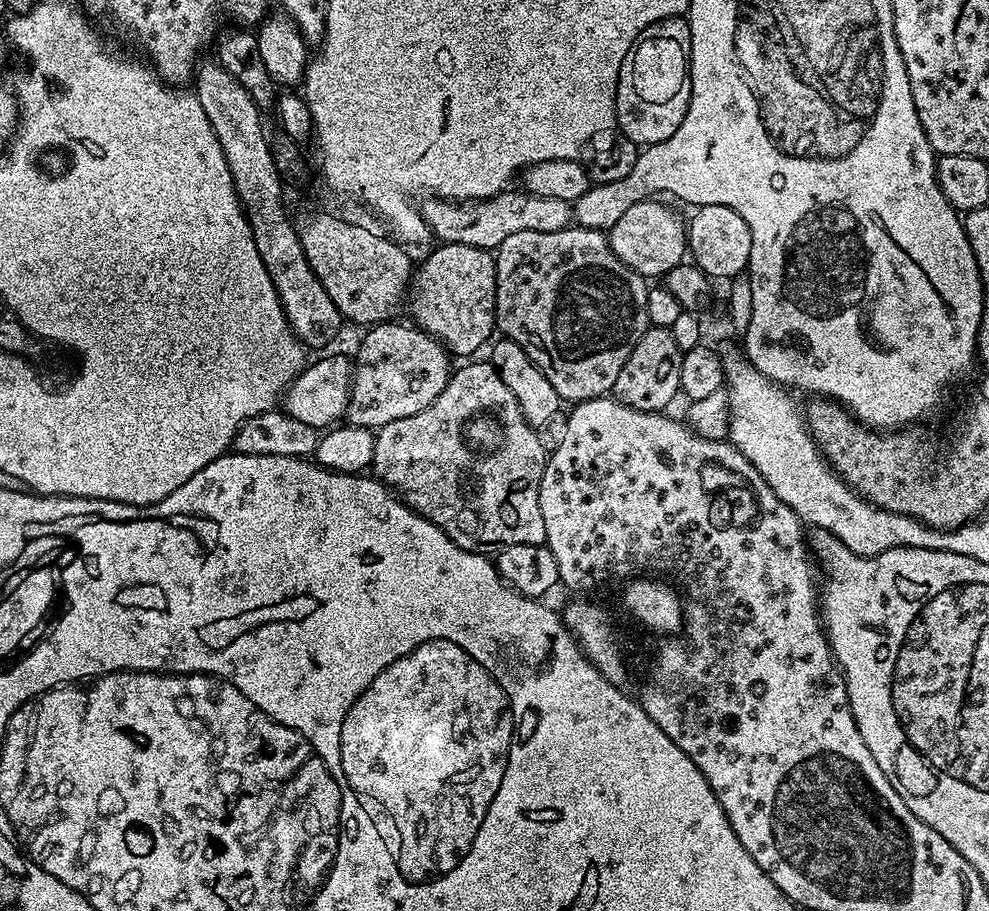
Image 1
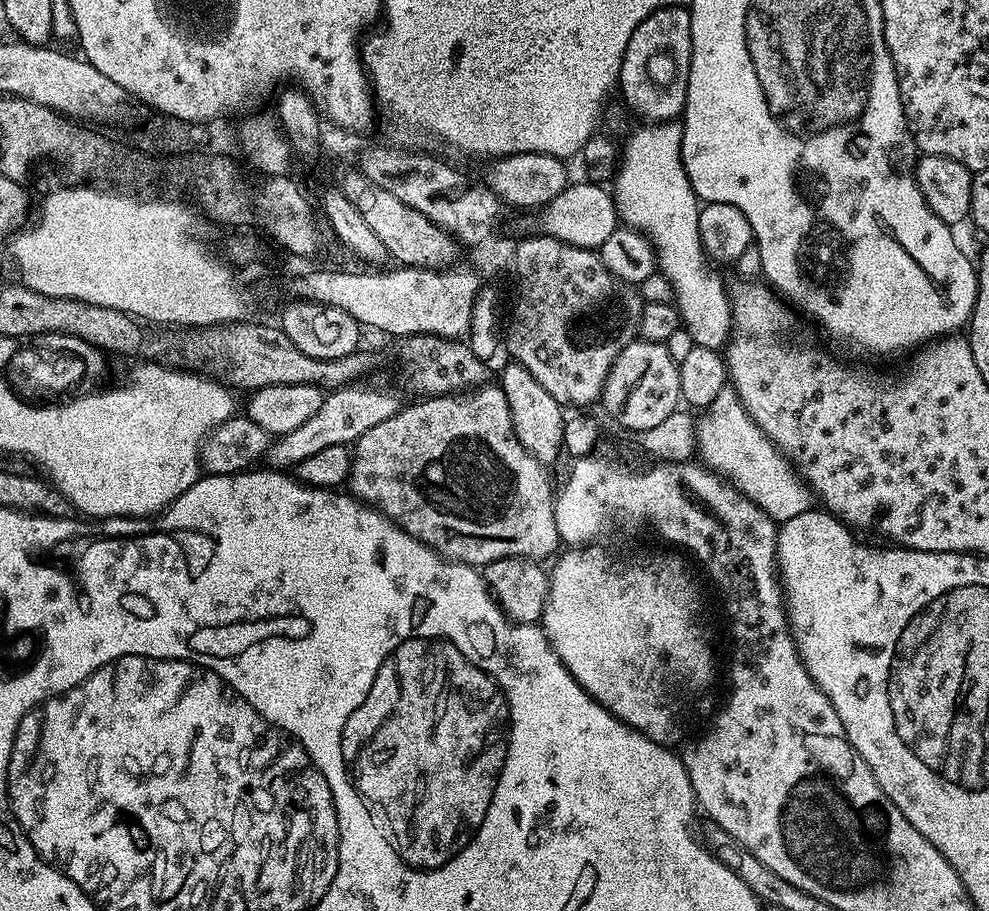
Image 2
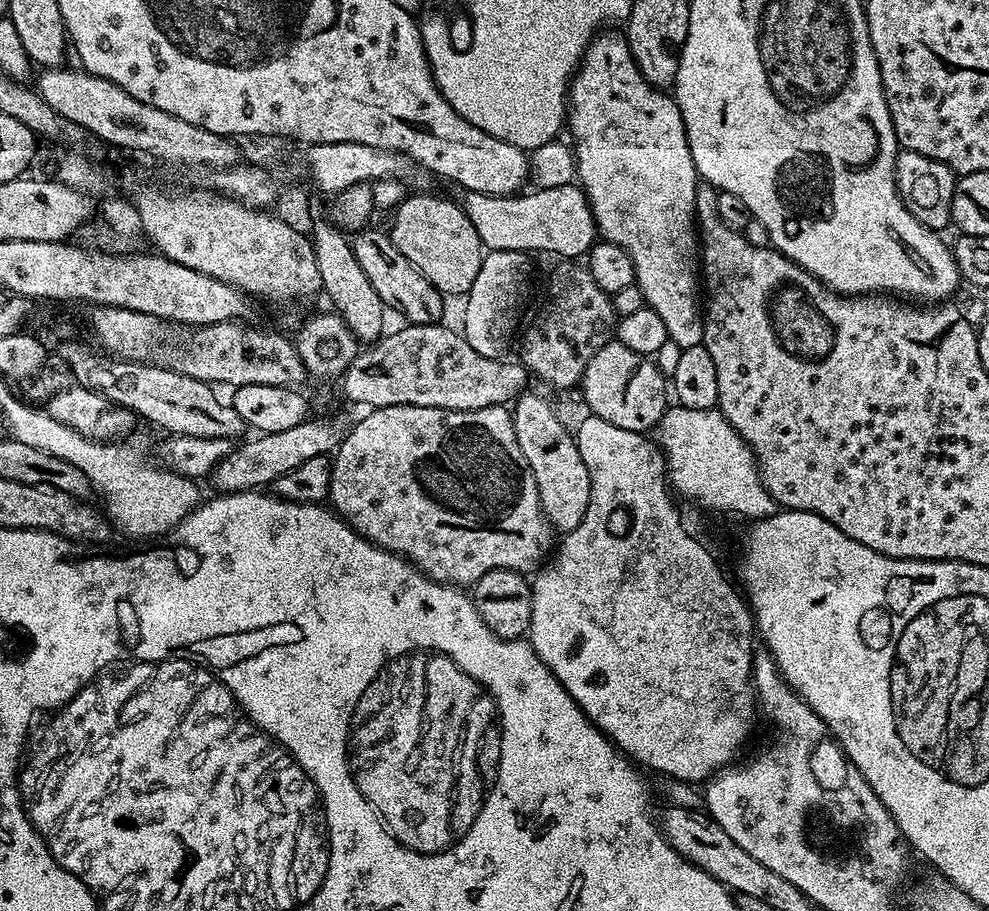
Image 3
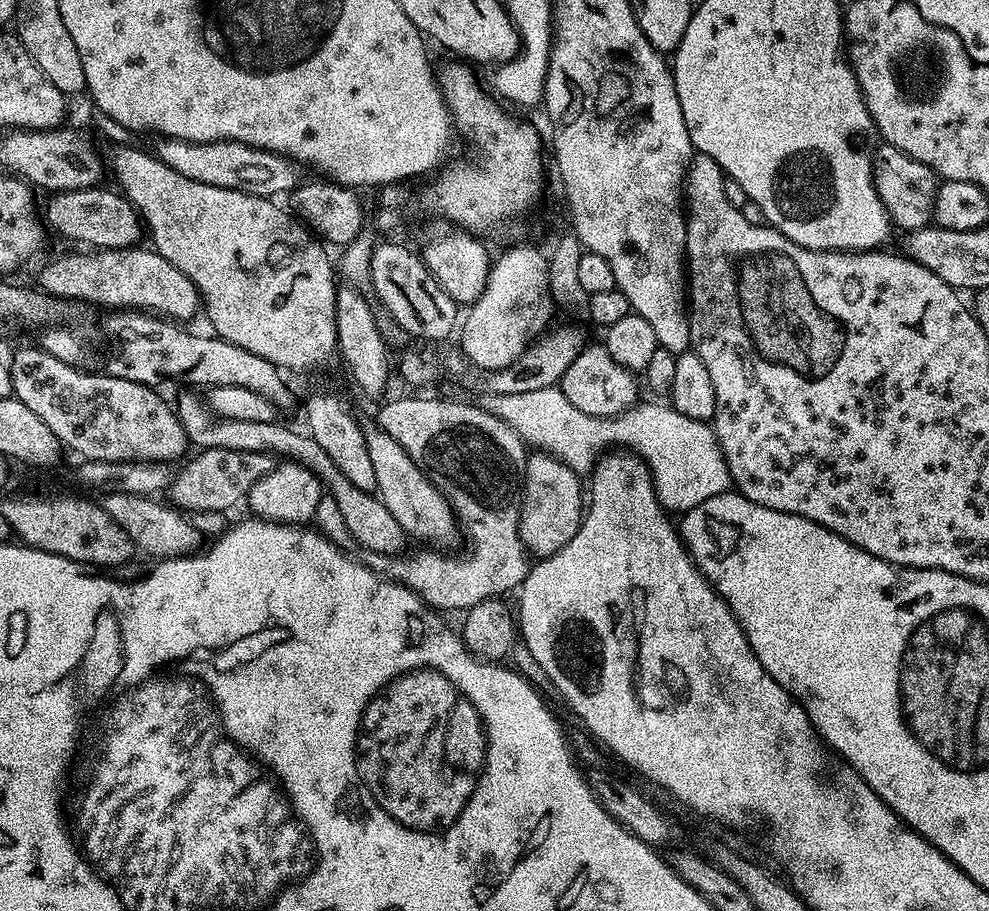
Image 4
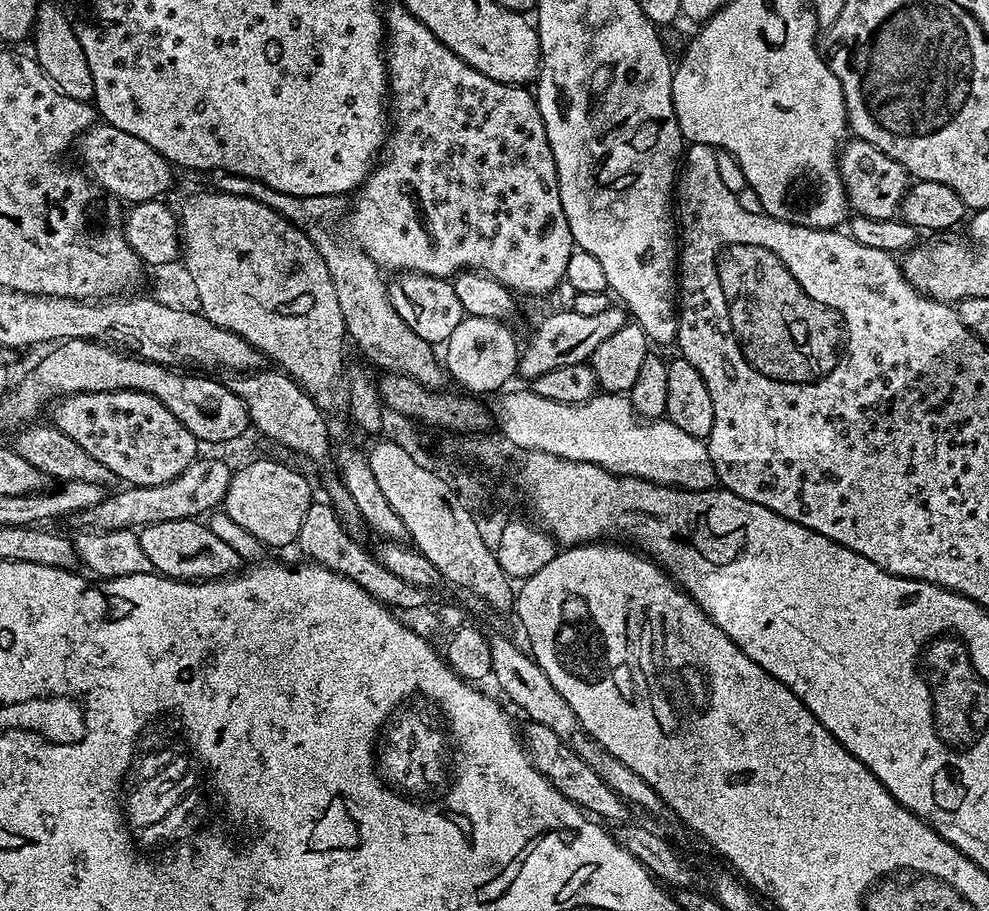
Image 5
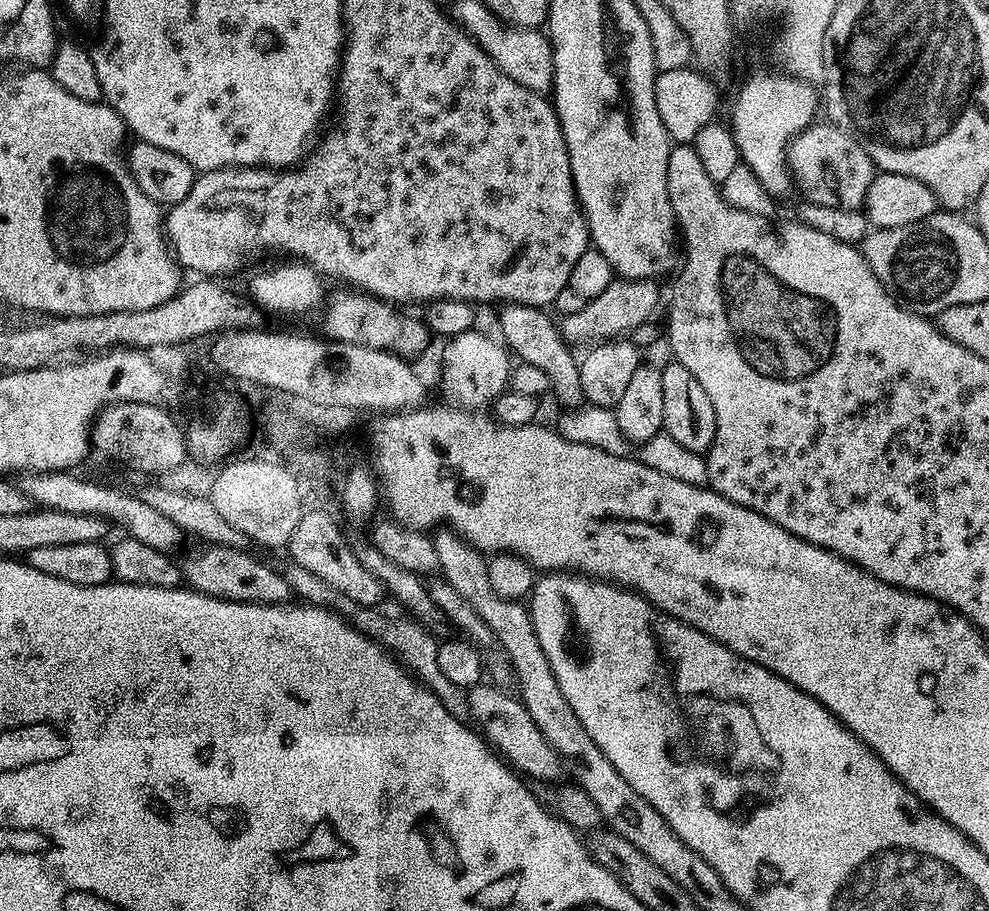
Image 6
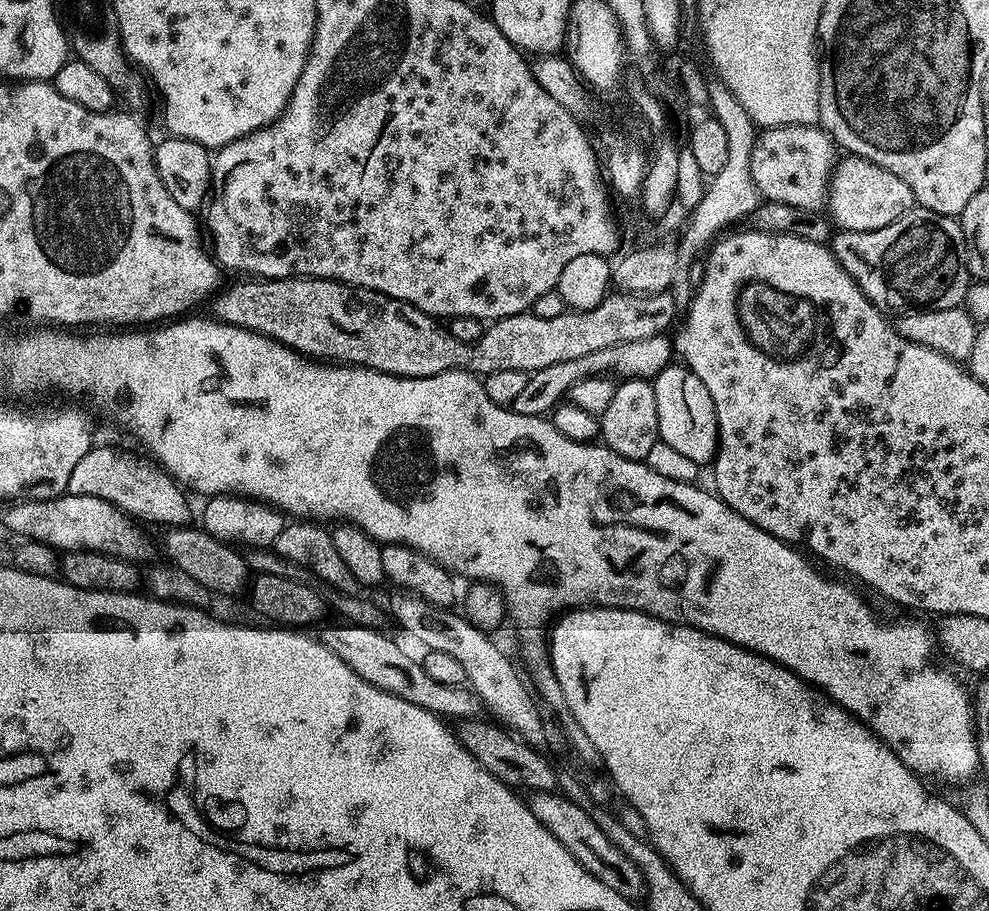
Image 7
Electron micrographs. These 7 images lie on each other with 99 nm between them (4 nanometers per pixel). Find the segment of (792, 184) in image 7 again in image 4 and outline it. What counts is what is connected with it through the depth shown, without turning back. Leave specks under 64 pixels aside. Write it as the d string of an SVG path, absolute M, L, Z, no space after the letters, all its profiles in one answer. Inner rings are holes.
M881 143L879 147L880 149L875 149L872 161L872 180L876 184L878 198L882 198L893 225L897 229L904 228L905 233L929 227L934 220L932 211L938 187L936 172L894 146Z

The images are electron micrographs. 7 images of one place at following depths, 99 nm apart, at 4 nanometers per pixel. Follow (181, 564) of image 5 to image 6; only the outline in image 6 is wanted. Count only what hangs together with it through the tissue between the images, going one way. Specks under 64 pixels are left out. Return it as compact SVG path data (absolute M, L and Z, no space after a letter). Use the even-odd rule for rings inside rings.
M210 544L200 546L197 552L188 552L184 560L179 561L180 575L183 583L191 591L200 592L203 596L213 596L219 600L229 600L230 602L242 602L243 604L287 604L293 599L292 587L284 581L283 571L271 568L268 564L263 564L256 556L251 556L251 551L243 548L227 548Z

